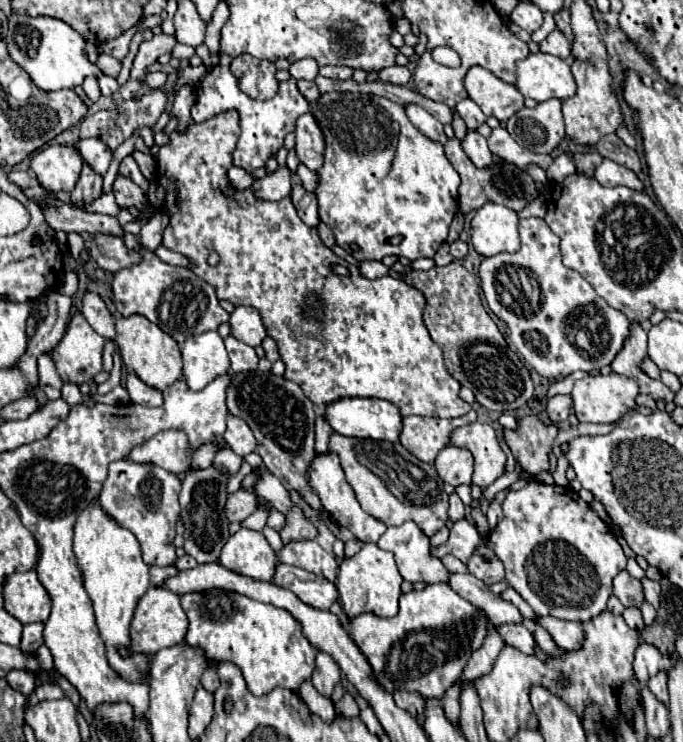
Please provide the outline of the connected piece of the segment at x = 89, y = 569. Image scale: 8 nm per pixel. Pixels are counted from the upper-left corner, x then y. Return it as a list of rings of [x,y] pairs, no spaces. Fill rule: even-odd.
[[[91,503],[83,515],[79,515],[77,525],[75,525],[75,539],[73,539],[73,553],[75,553],[75,561],[77,567],[81,571],[81,579],[83,579],[83,587],[89,593],[91,601],[93,601],[93,609],[95,609],[95,617],[97,617],[97,627],[101,633],[101,639],[105,643],[105,651],[107,651],[107,661],[109,665],[115,669],[115,673],[119,673],[125,681],[143,681],[151,669],[151,655],[147,653],[137,653],[131,649],[131,637],[129,637],[129,625],[137,607],[139,597],[149,589],[149,567],[143,563],[141,559],[141,547],[139,541],[135,539],[135,535],[123,527],[119,527],[111,517],[107,517],[101,509],[99,503]],[[121,651],[129,651],[129,655],[121,655]]]

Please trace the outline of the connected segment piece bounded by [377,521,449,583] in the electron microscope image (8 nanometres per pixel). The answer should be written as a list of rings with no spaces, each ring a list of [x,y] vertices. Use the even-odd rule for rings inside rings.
[[[411,521],[389,527],[377,545],[395,555],[397,567],[405,581],[411,583],[447,583],[449,571],[441,563],[441,559],[433,557],[429,551],[429,537],[419,531],[419,527]]]

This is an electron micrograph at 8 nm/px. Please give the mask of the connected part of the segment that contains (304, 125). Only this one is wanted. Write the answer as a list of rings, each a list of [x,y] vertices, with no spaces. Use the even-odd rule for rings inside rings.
[[[311,113],[301,115],[297,119],[295,133],[297,133],[295,149],[297,149],[299,161],[309,169],[317,171],[323,165],[323,151],[325,151],[325,139],[323,139],[323,133],[319,131],[317,119]]]

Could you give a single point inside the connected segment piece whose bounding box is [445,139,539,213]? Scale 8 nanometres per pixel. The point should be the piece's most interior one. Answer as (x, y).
(503, 183)

